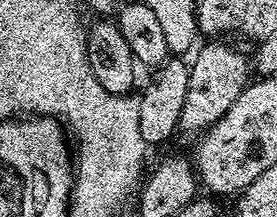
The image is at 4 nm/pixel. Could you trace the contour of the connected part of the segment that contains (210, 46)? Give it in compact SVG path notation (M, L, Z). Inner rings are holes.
M210 39L206 46L193 54L194 61L189 62L190 74L188 75L187 94L184 95L184 103L178 119L178 129L198 129L205 131L214 125L236 103L243 89L248 84L248 57L238 49L225 45L225 40Z

